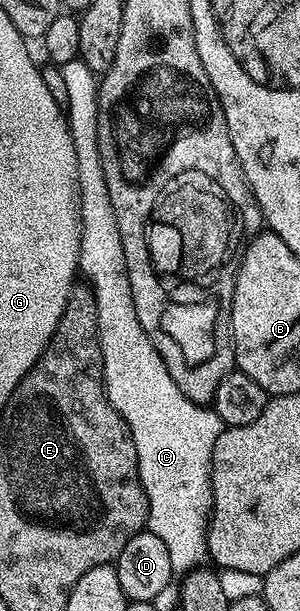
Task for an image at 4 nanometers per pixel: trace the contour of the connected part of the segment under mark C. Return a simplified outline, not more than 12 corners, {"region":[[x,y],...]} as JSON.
{"region":[[61,65],[79,272],[103,383],[137,446],[172,573],[209,556],[225,425],[169,378],[137,318],[99,149],[99,80]]}

